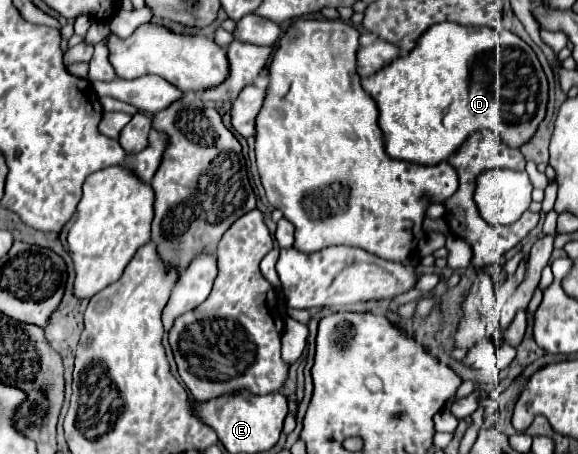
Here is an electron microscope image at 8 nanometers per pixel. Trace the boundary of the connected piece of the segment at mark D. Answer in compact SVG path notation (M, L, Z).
M441 22L431 26L417 46L397 56L381 72L361 80L363 90L373 96L379 108L379 128L383 132L385 150L389 156L415 162L439 164L447 160L469 134L477 130L495 130L509 146L527 142L545 116L547 78L535 52L513 32L481 26L461 26L457 22Z

